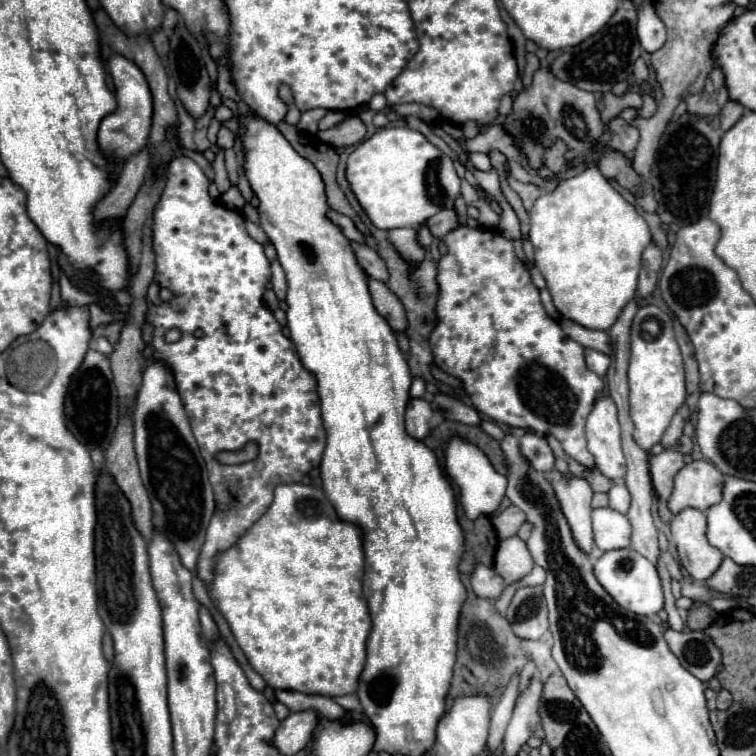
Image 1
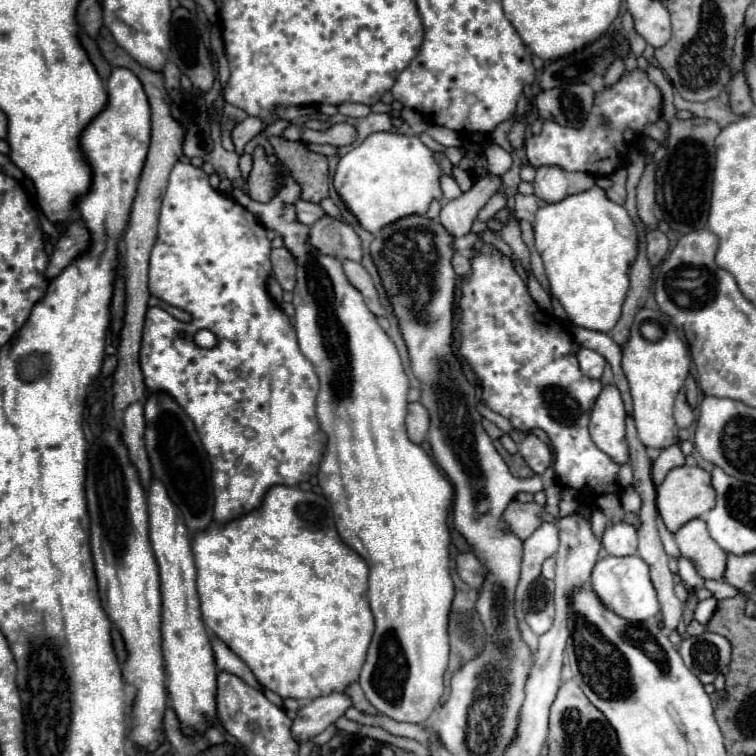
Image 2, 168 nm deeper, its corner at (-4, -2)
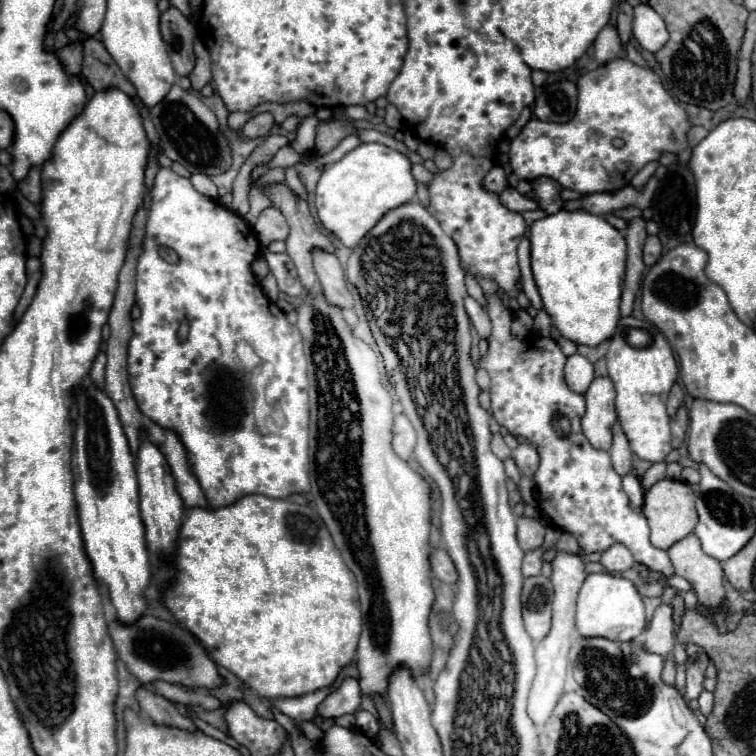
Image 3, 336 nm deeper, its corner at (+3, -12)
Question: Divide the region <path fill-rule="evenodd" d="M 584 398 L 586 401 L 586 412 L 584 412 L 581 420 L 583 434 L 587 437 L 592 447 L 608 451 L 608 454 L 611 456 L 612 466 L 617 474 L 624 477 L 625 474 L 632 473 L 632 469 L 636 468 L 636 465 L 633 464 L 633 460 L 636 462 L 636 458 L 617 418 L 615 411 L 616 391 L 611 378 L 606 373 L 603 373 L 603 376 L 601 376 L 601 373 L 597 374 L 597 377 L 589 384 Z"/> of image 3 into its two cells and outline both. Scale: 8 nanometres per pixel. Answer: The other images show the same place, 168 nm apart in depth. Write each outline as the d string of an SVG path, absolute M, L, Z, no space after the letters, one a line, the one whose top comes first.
M606 373L597 374L584 394L586 412L581 420L582 432L592 447L609 451L612 445L612 427L618 421L615 411L616 391Z
M616 421L612 427L612 445L608 454L611 456L611 463L615 472L621 477L632 473L632 469L636 468L636 465L633 464L633 460L636 462L635 455L631 451L619 421Z

